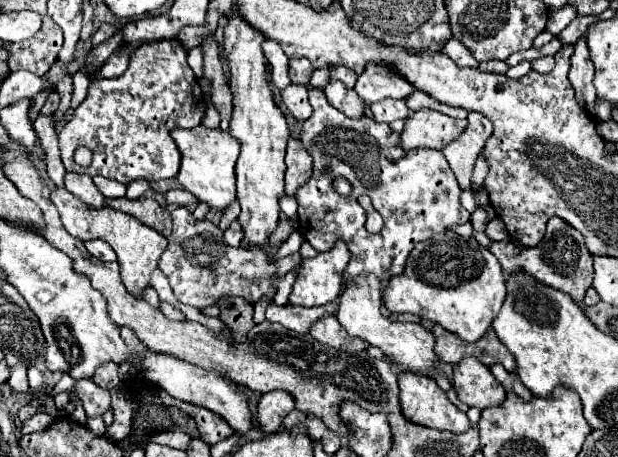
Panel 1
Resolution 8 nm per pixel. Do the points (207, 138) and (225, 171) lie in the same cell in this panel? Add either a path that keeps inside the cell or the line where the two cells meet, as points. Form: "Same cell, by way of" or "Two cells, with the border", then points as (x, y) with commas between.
Same cell, by way of (220, 152)

